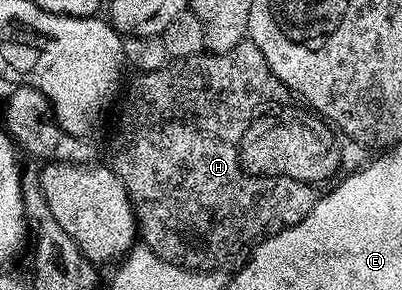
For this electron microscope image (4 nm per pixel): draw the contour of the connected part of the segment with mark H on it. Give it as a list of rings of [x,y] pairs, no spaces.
[[[248,38],[248,39],[245,39],[245,40],[243,40],[243,41],[241,41],[241,42],[240,42],[240,44],[238,44],[238,45],[237,45],[237,46],[233,46],[233,50],[229,50],[229,51],[228,51],[228,52],[216,52],[216,53],[214,53],[214,54],[200,54],[200,55],[198,55],[198,56],[187,56],[187,57],[185,57],[185,58],[184,58],[184,59],[183,59],[183,60],[171,60],[171,61],[170,61],[170,62],[168,62],[168,63],[167,63],[167,65],[166,65],[166,66],[165,66],[165,67],[163,67],[163,68],[158,68],[158,69],[157,69],[157,70],[156,70],[156,72],[145,72],[145,73],[142,73],[142,74],[139,74],[139,75],[136,75],[136,76],[135,76],[135,77],[134,77],[134,78],[135,78],[135,79],[136,79],[136,80],[135,80],[135,81],[133,81],[133,82],[132,82],[132,84],[131,84],[131,85],[129,85],[129,86],[128,86],[128,88],[127,88],[127,85],[126,85],[126,88],[125,88],[125,96],[126,96],[126,92],[127,92],[127,101],[125,101],[125,102],[124,102],[124,104],[123,104],[123,113],[121,113],[121,114],[120,114],[120,116],[119,116],[119,133],[117,133],[117,134],[116,134],[116,136],[115,136],[115,144],[116,144],[116,148],[115,148],[115,164],[114,164],[114,163],[113,163],[113,171],[114,171],[114,173],[115,173],[115,176],[116,176],[116,177],[117,177],[117,179],[119,179],[119,181],[121,181],[121,182],[122,182],[122,183],[123,183],[123,185],[124,185],[124,186],[125,186],[125,190],[126,190],[126,191],[127,191],[127,197],[129,197],[129,198],[130,198],[130,199],[131,199],[131,207],[132,207],[132,209],[133,209],[133,211],[134,211],[134,214],[135,214],[135,222],[136,222],[136,225],[137,225],[137,232],[138,232],[138,235],[139,235],[139,236],[140,236],[140,237],[141,237],[141,240],[142,240],[142,243],[144,243],[144,244],[146,244],[146,245],[147,245],[147,247],[148,247],[148,248],[152,248],[152,250],[154,250],[154,252],[156,252],[156,254],[157,254],[157,255],[159,255],[159,256],[160,256],[160,257],[161,257],[161,258],[162,258],[162,259],[163,259],[163,260],[164,260],[164,261],[165,261],[165,262],[169,262],[169,263],[170,263],[170,264],[176,264],[176,265],[177,265],[177,266],[178,266],[178,267],[179,267],[179,268],[190,268],[190,269],[192,269],[192,270],[194,270],[194,271],[196,271],[196,272],[214,272],[214,271],[215,271],[215,270],[214,270],[214,269],[213,269],[213,267],[211,267],[211,264],[223,264],[223,266],[222,266],[222,267],[221,267],[221,269],[220,269],[220,270],[219,270],[219,271],[221,271],[221,272],[226,272],[226,273],[228,273],[228,274],[231,274],[231,273],[234,273],[234,272],[235,272],[235,271],[236,271],[236,270],[238,270],[238,269],[240,269],[240,268],[242,268],[242,267],[243,267],[243,265],[244,265],[244,264],[246,264],[246,263],[247,263],[247,261],[248,261],[248,259],[249,259],[249,250],[251,250],[251,249],[254,249],[254,247],[255,247],[255,245],[257,245],[257,244],[260,244],[260,242],[261,242],[261,241],[263,241],[263,240],[268,240],[268,239],[269,239],[269,237],[270,237],[270,236],[272,236],[272,235],[273,235],[273,234],[277,234],[277,233],[278,233],[278,232],[280,232],[280,231],[281,231],[281,230],[285,230],[285,229],[286,229],[286,228],[288,228],[288,227],[289,227],[289,226],[293,226],[293,225],[294,225],[294,224],[296,224],[296,223],[297,223],[297,222],[301,222],[301,218],[305,218],[305,214],[309,214],[309,210],[313,210],[313,206],[317,206],[317,202],[321,202],[321,198],[325,198],[325,197],[326,197],[326,196],[328,196],[328,195],[329,195],[329,194],[330,194],[330,192],[332,192],[332,191],[333,191],[333,190],[334,190],[334,188],[335,188],[335,187],[336,187],[336,186],[338,186],[338,185],[339,185],[339,183],[340,183],[340,182],[341,182],[341,181],[343,181],[343,180],[344,180],[344,179],[345,179],[345,178],[349,178],[349,177],[350,177],[350,176],[351,176],[351,175],[353,175],[353,174],[354,174],[354,172],[357,172],[357,171],[359,171],[359,169],[360,169],[360,168],[362,168],[362,167],[364,167],[364,165],[366,165],[366,164],[367,164],[367,163],[368,163],[368,160],[369,160],[369,152],[368,152],[368,149],[367,149],[367,148],[366,148],[366,147],[364,147],[364,145],[361,145],[361,144],[358,144],[358,142],[356,142],[356,140],[351,140],[351,139],[349,139],[349,138],[348,138],[348,137],[347,137],[347,136],[346,136],[346,134],[344,134],[344,133],[343,133],[343,132],[340,132],[340,131],[338,131],[338,130],[336,130],[336,129],[335,129],[335,128],[334,128],[334,127],[332,127],[332,125],[331,125],[331,124],[330,124],[330,123],[328,123],[328,121],[326,121],[326,120],[324,120],[324,119],[323,119],[323,117],[322,117],[322,116],[320,116],[320,115],[318,115],[318,114],[316,114],[316,113],[315,113],[315,112],[314,112],[314,111],[311,111],[311,110],[308,110],[308,109],[307,109],[307,108],[306,108],[306,107],[303,107],[303,106],[298,106],[298,107],[299,107],[299,108],[294,108],[294,106],[293,106],[293,105],[291,105],[291,104],[287,104],[287,96],[288,96],[288,97],[289,97],[289,89],[288,89],[288,88],[287,88],[287,87],[286,87],[286,86],[285,86],[285,85],[283,85],[283,83],[282,83],[282,82],[281,82],[281,81],[279,81],[279,79],[277,79],[277,77],[276,77],[276,76],[275,76],[275,75],[274,75],[274,74],[273,74],[273,70],[272,70],[272,69],[271,69],[271,68],[270,68],[270,67],[269,67],[269,65],[268,65],[268,64],[267,64],[267,63],[266,63],[266,62],[265,62],[265,54],[261,54],[261,50],[257,50],[257,46],[256,46],[256,45],[255,45],[255,43],[254,43],[254,42],[252,42],[252,41],[251,41],[251,40],[250,40],[250,38]]]

